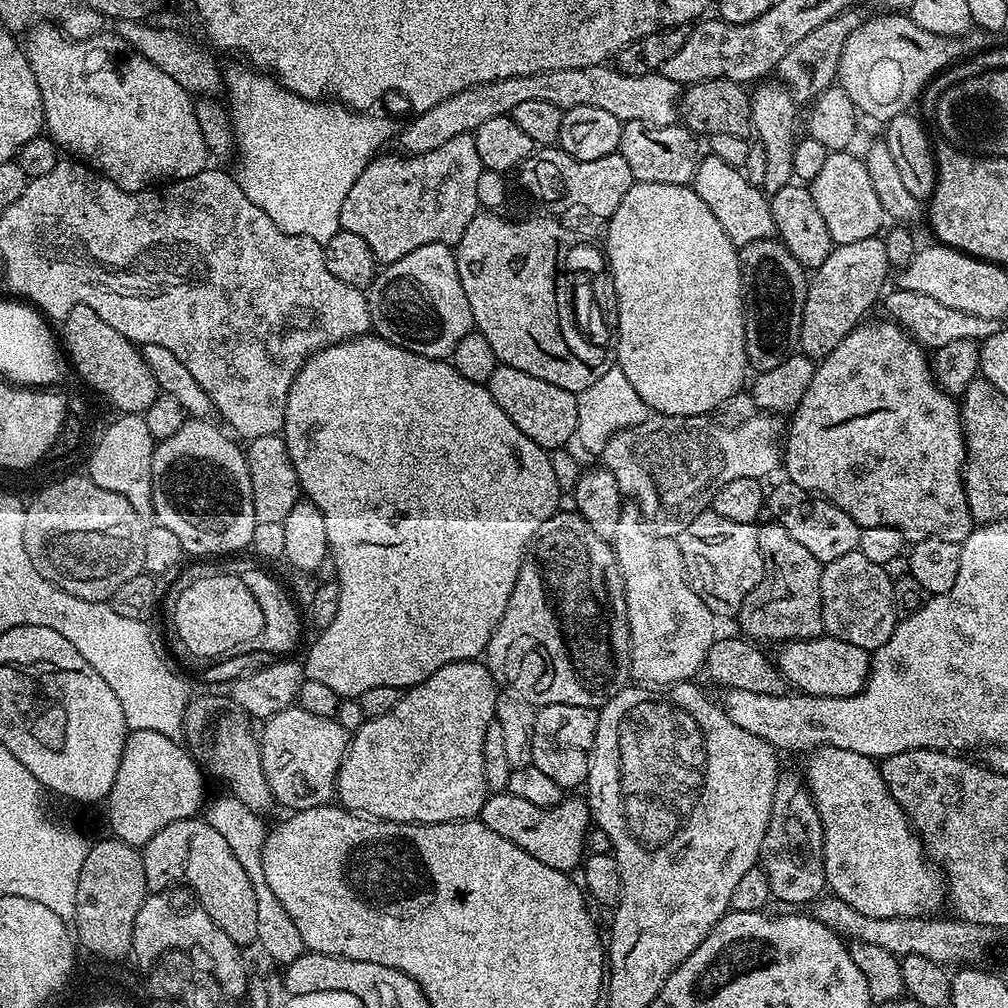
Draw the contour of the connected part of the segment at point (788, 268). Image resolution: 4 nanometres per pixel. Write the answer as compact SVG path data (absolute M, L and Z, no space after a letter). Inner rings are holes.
M776 238L750 242L738 249L738 255L740 258L740 291L744 298L746 358L749 369L759 374L766 370L774 370L774 366L786 362L786 358L797 351L809 277L806 275L806 269L794 258L794 254L790 254L790 250L786 250L786 246Z

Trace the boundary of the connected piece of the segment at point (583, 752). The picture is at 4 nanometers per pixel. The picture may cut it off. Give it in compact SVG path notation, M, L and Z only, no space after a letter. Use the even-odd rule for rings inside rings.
M545 704L537 711L532 763L542 770L542 774L554 778L560 788L571 790L587 781L588 761L592 758L592 747L596 741L597 715L595 708L565 704Z

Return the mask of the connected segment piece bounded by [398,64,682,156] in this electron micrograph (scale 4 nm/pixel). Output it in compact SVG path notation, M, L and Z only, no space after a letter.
M582 66L574 70L546 70L538 74L526 74L514 78L502 78L494 82L476 84L462 90L438 106L413 115L409 124L405 123L398 133L398 141L405 153L417 156L423 152L450 142L450 138L475 133L482 122L512 113L514 106L522 102L550 102L565 110L574 106L599 106L620 121L646 122L650 126L670 126L677 123L680 115L681 85L675 84L658 72L650 74L622 74L614 66Z

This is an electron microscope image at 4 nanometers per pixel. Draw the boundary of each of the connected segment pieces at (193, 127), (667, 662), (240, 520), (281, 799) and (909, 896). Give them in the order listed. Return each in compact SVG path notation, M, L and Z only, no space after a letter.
M40 22L27 29L22 47L42 94L47 135L69 157L96 169L127 192L143 192L203 172L209 167L210 155L194 114L194 96L132 45L112 36L72 40L52 22Z
M625 503L618 518L618 530L610 542L618 558L618 566L626 594L626 614L630 626L632 643L631 679L644 686L667 686L682 684L693 679L696 671L704 668L704 659L710 646L718 638L716 624L718 617L708 609L706 602L698 598L688 576L684 573L682 550L678 550L675 539L671 536L659 536L648 527L635 503Z
M208 418L185 419L182 430L177 430L170 438L156 444L150 462L152 516L155 523L166 526L166 530L171 530L181 540L189 557L224 556L239 548L247 549L252 543L254 526L257 524L245 449L241 445L239 448L235 444L237 441L219 423L216 425L212 422Z
M293 706L263 721L260 757L272 799L284 810L301 812L329 803L336 795L336 775L348 753L350 734L334 718L318 718Z
M818 748L807 757L808 765L802 768L802 775L812 794L812 800L818 810L818 818L822 818L822 830L824 831L824 883L830 889L831 895L836 896L846 906L854 906L861 914L870 914L870 918L932 918L937 915L940 907L946 904L946 881L944 873L937 865L926 862L924 844L916 834L916 829L908 820L908 815L902 810L902 806L890 794L886 782L880 773L879 763L873 757L854 754L854 750L838 750L837 748Z

